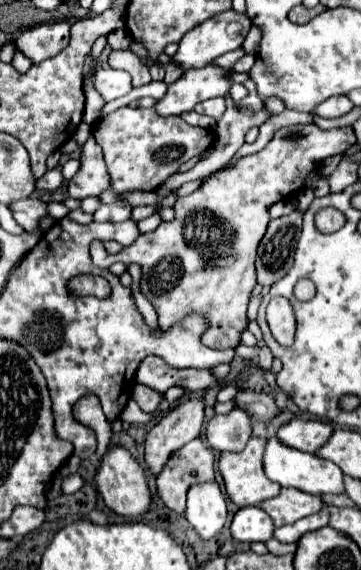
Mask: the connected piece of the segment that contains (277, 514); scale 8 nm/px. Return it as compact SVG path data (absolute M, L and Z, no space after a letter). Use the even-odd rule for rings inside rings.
M282 489L278 497L266 499L260 507L272 517L276 527L296 523L302 517L314 515L324 507L320 497L310 497L310 493L300 493L298 489Z

